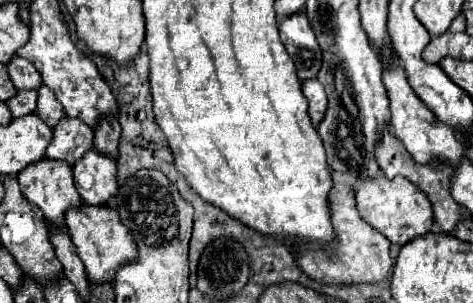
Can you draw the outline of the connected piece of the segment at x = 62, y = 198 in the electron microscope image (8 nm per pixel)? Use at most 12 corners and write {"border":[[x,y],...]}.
{"border":[[45,158],[17,180],[49,224],[81,204],[73,170]]}

